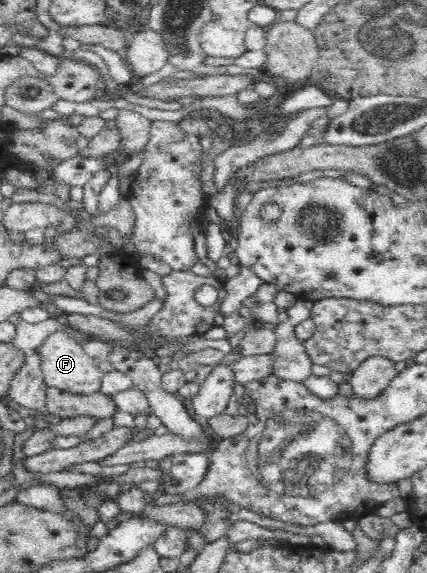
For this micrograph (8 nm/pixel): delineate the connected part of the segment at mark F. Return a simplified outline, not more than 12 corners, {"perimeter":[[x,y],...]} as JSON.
{"perimeter":[[70,330],[38,345],[47,387],[100,391],[103,373]]}

